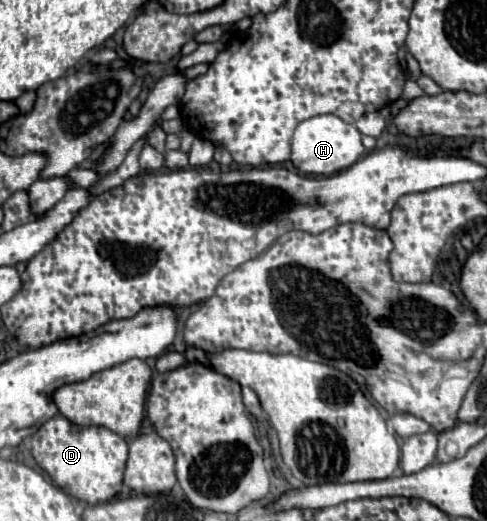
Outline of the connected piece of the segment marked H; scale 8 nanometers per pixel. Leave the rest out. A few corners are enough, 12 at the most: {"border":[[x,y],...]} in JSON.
{"border":[[335,115],[297,125],[291,163],[329,177],[365,147],[355,125]]}

